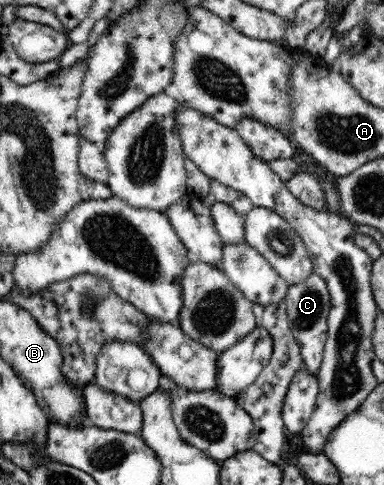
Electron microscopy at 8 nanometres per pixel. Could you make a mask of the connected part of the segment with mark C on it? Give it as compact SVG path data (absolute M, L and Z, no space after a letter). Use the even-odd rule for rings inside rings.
M313 271L306 281L289 286L285 303L290 331L294 334L294 339L299 343L303 365L310 374L316 376L317 380L327 339L327 320L330 310L330 294L328 294L324 278L320 278Z

